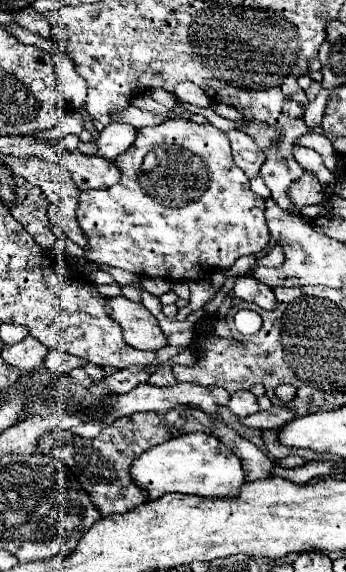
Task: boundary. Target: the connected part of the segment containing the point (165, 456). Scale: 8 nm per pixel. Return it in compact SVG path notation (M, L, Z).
M206 432L180 434L156 448L142 452L132 462L130 476L134 484L140 490L144 490L148 500L156 500L166 492L228 498L236 496L236 492L240 492L240 486L244 482L244 472L240 468L238 456L230 448L226 448L218 438Z

